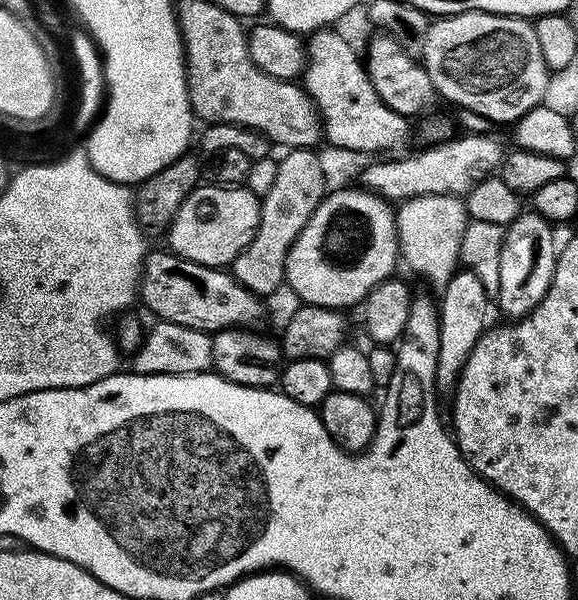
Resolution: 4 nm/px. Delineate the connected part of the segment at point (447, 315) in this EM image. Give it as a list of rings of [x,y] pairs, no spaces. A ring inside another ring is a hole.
[[[470,271],[454,273],[442,290],[441,296],[438,308],[440,345],[439,359],[436,361],[436,381],[438,390],[449,391],[456,386],[461,369],[488,326],[487,313],[491,299],[487,296],[481,280]]]

